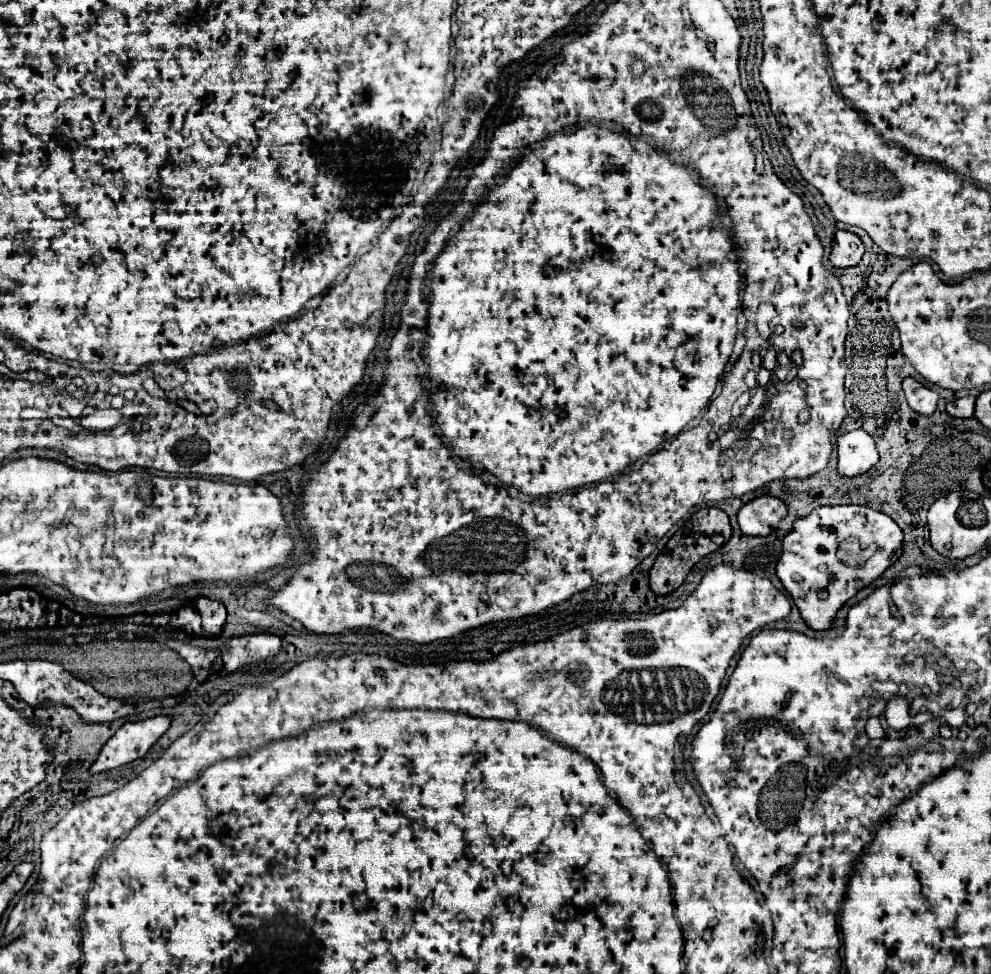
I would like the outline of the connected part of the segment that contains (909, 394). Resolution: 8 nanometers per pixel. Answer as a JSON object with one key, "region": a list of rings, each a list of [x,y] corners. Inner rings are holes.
{"region":[[[911,377],[903,381],[903,391],[911,409],[915,409],[919,415],[933,415],[939,401],[939,395],[935,391],[923,387],[919,381]]]}

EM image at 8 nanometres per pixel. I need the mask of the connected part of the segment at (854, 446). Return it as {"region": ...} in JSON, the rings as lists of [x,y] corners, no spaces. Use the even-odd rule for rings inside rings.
{"region":[[[855,429],[837,437],[837,451],[839,451],[837,471],[843,477],[861,475],[879,461],[875,441],[863,429]]]}

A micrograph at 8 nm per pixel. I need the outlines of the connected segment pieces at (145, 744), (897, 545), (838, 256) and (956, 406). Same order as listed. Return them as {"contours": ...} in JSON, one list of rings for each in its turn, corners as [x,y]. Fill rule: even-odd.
{"contours":[[[[151,717],[139,723],[125,723],[101,749],[99,759],[89,767],[91,775],[111,771],[143,757],[149,747],[169,729],[167,717]]],[[[861,505],[819,507],[805,519],[795,521],[793,531],[783,539],[783,555],[777,565],[777,577],[799,607],[805,623],[817,631],[827,629],[837,609],[845,601],[871,585],[901,557],[901,543],[903,531],[891,517],[881,511]],[[851,537],[859,541],[861,549],[873,547],[873,555],[861,567],[849,567],[837,559],[837,547]]],[[[837,231],[831,249],[831,263],[835,267],[851,267],[857,265],[863,257],[863,243],[859,235],[849,231]]],[[[969,395],[969,397],[963,397],[963,399],[955,399],[947,405],[947,413],[951,417],[971,417],[973,415],[973,407],[975,407],[975,397]]]]}

